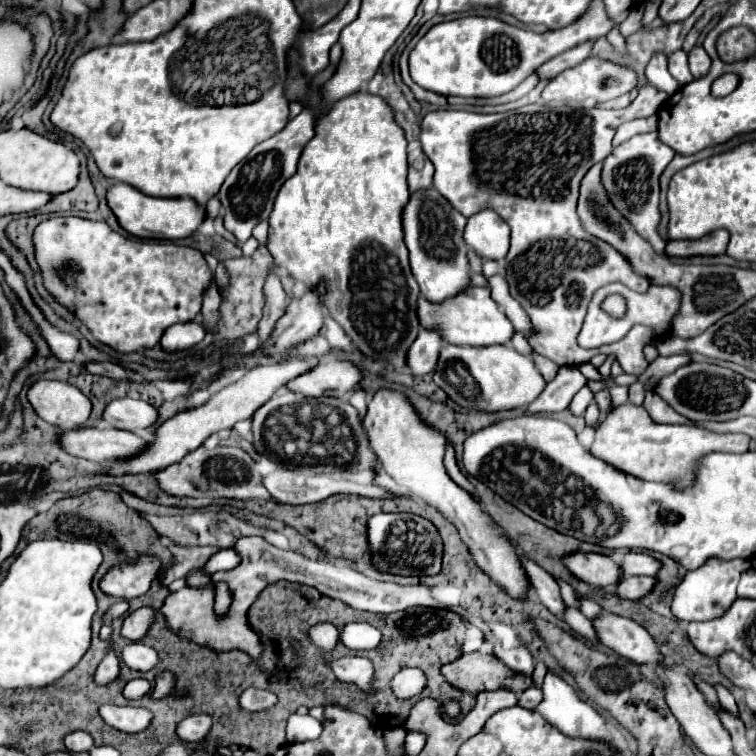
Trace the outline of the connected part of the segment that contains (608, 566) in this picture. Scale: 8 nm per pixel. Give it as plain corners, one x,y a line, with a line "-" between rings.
574,552
564,558
566,568
590,588
608,588
616,586
622,580
620,564
606,554
584,554

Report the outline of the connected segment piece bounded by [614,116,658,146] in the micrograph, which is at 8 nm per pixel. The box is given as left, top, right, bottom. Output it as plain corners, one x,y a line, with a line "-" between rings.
648,116
648,118
638,118
638,120
624,122
624,124
616,130
616,136
614,136
614,146
618,146
618,144
626,142
632,134
654,132
654,130
656,130
656,122
658,122
658,118
656,118
656,116

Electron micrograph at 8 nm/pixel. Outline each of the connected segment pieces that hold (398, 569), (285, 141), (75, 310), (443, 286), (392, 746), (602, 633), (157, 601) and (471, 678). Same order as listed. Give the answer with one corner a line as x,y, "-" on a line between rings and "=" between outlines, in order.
376,514
368,520
368,546
372,566
396,576
434,576
442,570
444,544
436,526
416,514
=
304,108
294,120
290,120
282,128
282,132
254,146
252,152
234,166
232,174
228,174
218,192
218,200
224,208
224,228
230,230
240,240
240,244
244,244
252,236
256,224
268,220
278,190
296,172
300,152
312,136
314,136
314,114
310,108
=
56,216
36,226
34,258
44,288
54,296
54,300
68,308
98,342
120,354
150,350
168,326
194,320
202,308
202,294
212,282
212,272
202,252
196,248
132,240
114,232
106,222
92,222
74,216
=
434,186
410,194
410,200
402,210
402,226
404,242
410,250
410,268
424,298
430,302
442,302
444,298
470,288
470,264
462,238
466,218
458,214
458,210
454,210
450,202
446,202
446,198
434,190
=
400,726
390,728
390,730
384,732
384,738
386,738
386,742
388,742
388,750
390,750
392,754
398,754
398,752
400,752
400,744
402,744
404,738
406,738
406,730
400,728
=
602,610
592,624
598,640
616,654
636,664
646,664
652,670
658,670
658,666
664,664
664,658
650,634
634,620
=
154,580
152,588
150,588
144,596
140,596
140,606
148,606
148,608
152,608
152,610
160,610
160,604
162,604
162,600
164,600
168,594
170,594
168,588
160,586
160,582
=
472,652
442,666
444,678
458,690
478,694
482,690
514,690
524,692
532,686
532,678
522,678
504,666
492,652

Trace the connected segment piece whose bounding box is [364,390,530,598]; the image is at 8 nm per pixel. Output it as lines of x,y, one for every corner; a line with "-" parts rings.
378,390
372,396
372,400
368,402
368,414
364,416
364,428
370,438
372,450
376,452
382,468
394,478
394,482
400,488
410,490
418,500
442,512
458,528
460,538
470,548
470,554
474,556
478,568
490,574
512,598
524,598
530,586
518,562
512,540
502,534
500,526
490,518
484,506
474,502
474,498
458,484
454,484
446,474
442,464
446,438
440,434
440,430
426,426
406,394
396,390

